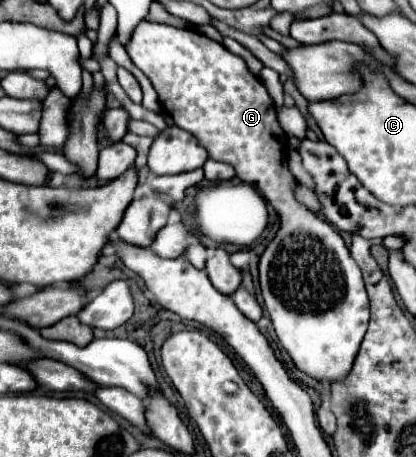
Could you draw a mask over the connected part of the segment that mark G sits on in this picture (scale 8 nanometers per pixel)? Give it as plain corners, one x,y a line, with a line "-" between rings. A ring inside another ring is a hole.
142,20
136,26
126,50
132,62
150,78
162,108
174,118
176,126
196,136
212,160
234,166
236,176
242,182
252,184
278,212
280,230
260,258
262,298
274,324
278,342
290,354
296,368
310,378
326,382
344,380
352,370
352,362
368,328
368,294
362,282
362,272
352,260
342,236
324,218
310,212
294,198
296,178
290,174
286,162
286,134
276,120
274,102
266,86
248,70
240,56
190,28
174,28
168,24
152,24

